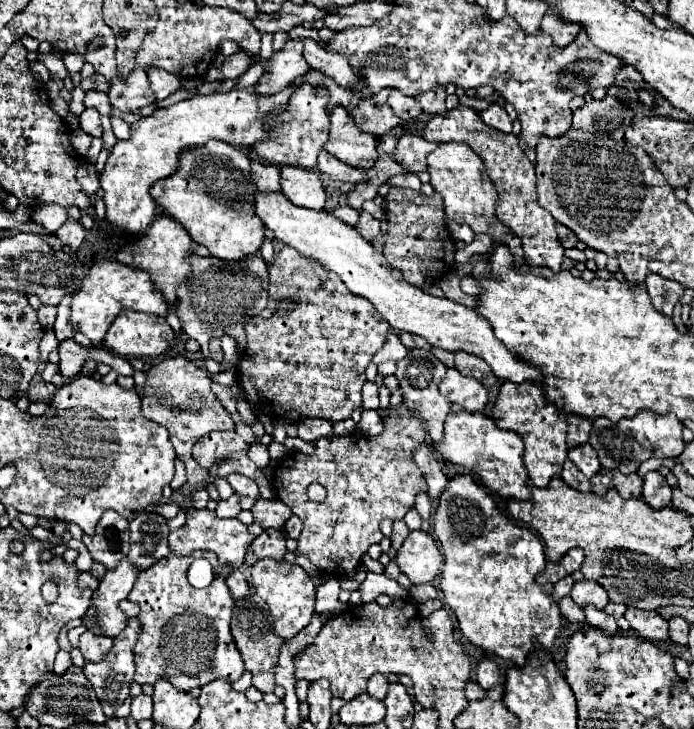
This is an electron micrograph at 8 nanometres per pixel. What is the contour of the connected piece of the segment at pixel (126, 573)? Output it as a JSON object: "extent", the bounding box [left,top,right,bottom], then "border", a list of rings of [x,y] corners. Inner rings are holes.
{"extent":[92,558,140,638],"border":[[[124,558],[118,568],[108,570],[100,580],[98,590],[92,594],[92,604],[96,608],[96,624],[102,636],[116,638],[124,630],[128,618],[118,604],[120,600],[128,598],[138,574],[140,570],[134,568],[128,558]]]}

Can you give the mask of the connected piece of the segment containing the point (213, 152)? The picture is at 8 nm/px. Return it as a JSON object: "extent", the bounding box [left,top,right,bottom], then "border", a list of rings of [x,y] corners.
{"extent":[150,140,266,260],"border":[[[210,140],[202,148],[184,152],[178,172],[150,188],[152,198],[166,214],[180,222],[196,244],[206,246],[220,260],[240,260],[258,254],[266,228],[254,212],[254,192],[248,154],[220,140]]]}

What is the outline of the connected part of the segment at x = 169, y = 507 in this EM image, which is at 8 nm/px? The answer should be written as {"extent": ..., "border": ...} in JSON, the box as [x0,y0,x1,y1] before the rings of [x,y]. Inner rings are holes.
{"extent":[152,502,182,518],"border":[[[160,502],[160,504],[156,504],[156,506],[152,508],[152,512],[160,514],[160,516],[164,516],[164,518],[174,518],[180,510],[182,510],[182,508],[180,508],[178,504],[174,504],[174,502]]]}

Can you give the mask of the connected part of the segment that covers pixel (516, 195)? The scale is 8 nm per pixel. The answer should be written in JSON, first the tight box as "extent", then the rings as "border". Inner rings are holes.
{"extent":[424,106,564,272],"border":[[[458,106],[450,110],[446,116],[432,116],[432,120],[424,128],[424,138],[432,142],[466,142],[476,154],[480,154],[486,164],[486,172],[498,192],[496,216],[502,224],[506,224],[516,236],[522,240],[524,258],[530,266],[548,266],[550,270],[560,272],[560,264],[564,258],[564,248],[554,230],[554,218],[548,210],[540,208],[536,200],[536,174],[534,164],[526,158],[526,154],[518,146],[518,138],[514,134],[504,134],[494,128],[488,128],[480,116],[466,106]]]}

